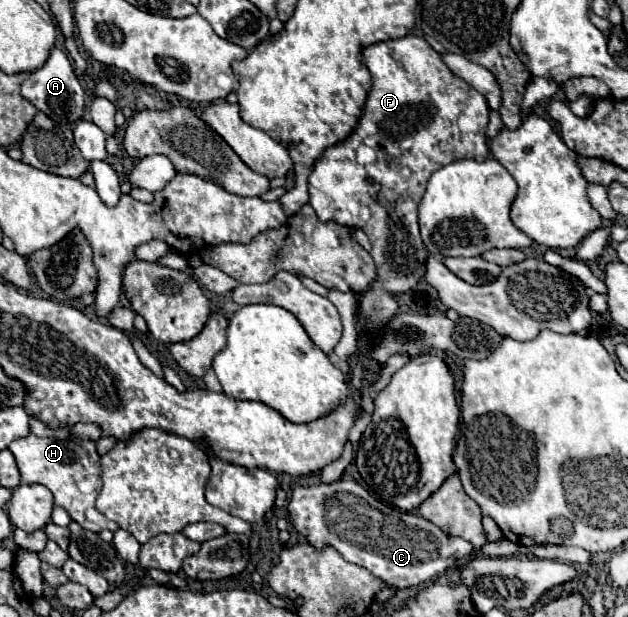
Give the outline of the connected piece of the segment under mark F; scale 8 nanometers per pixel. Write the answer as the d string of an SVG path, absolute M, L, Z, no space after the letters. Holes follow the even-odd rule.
M405 35L393 41L381 41L363 49L365 65L371 71L373 87L369 91L363 115L357 129L341 143L329 147L325 155L315 163L313 173L309 175L309 205L317 213L319 221L333 219L341 225L351 225L369 237L373 249L371 257L377 265L379 279L363 293L357 307L357 323L367 331L381 331L383 325L397 313L399 303L393 293L403 293L413 289L423 279L423 261L427 251L419 237L417 207L423 199L427 179L433 171L457 161L473 159L485 161L489 157L489 141L485 137L485 127L489 121L487 99L467 85L463 79L455 77L447 65L441 61L441 55L417 35ZM367 145L375 151L377 159L369 165L357 163L357 149Z

